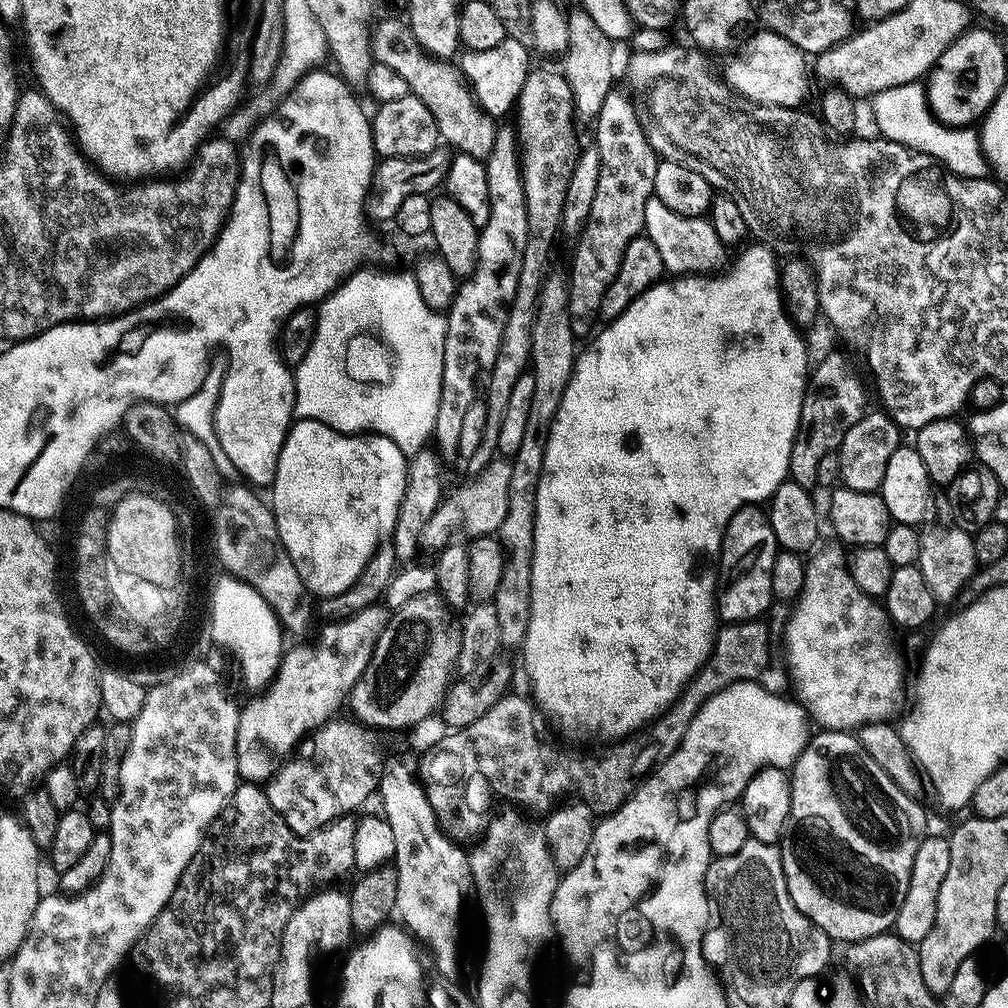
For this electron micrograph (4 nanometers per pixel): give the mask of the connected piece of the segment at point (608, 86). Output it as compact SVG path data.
M582 10L569 11L567 13L569 26L569 44L566 46L562 61L562 73L569 83L570 90L573 92L573 110L575 119L582 122L595 121L596 115L602 110L602 102L606 102L606 94L613 91L612 84L612 48L614 42L598 30L594 18Z

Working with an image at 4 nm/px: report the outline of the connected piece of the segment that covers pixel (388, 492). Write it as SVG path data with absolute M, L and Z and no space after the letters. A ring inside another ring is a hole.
M296 420L288 429L278 458L276 477L270 485L270 507L282 546L286 546L294 570L298 570L313 597L327 598L350 590L358 574L366 570L378 546L391 537L406 494L408 462L409 457L385 436L339 432L317 420Z

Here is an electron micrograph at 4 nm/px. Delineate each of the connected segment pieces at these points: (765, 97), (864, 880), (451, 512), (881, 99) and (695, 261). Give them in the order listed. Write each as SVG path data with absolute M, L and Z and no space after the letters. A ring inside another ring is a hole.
M759 30L740 48L737 56L728 60L722 79L737 96L750 104L766 104L770 108L796 108L808 96L810 64L806 53L798 50L794 42L786 42L778 34Z
M820 730L809 739L808 744L802 750L802 754L790 769L792 793L790 794L790 810L792 811L791 822L784 827L784 834L780 838L779 849L782 854L782 870L786 874L786 886L790 890L790 898L794 898L794 906L810 918L833 942L851 942L865 940L871 936L877 936L889 931L895 925L898 918L898 910L902 910L902 902L906 898L906 886L910 886L910 866L914 866L914 854L918 846L923 842L928 828L928 816L919 803L917 797L907 796L897 784L892 781L890 774L862 750L859 739L851 731L833 732Z
M495 458L470 480L472 481L470 484L462 485L453 496L452 493L445 495L438 510L434 510L434 514L430 514L430 522L426 522L426 526L422 526L421 549L444 549L449 537L456 533L460 533L465 538L491 536L499 533L502 518L506 518L506 506L510 506L511 470L511 459Z
M923 83L903 84L894 86L890 90L875 92L870 97L872 104L872 120L876 123L876 128L881 137L885 140L893 140L902 146L906 146L915 152L926 154L930 158L939 160L949 173L953 176L962 176L965 180L979 180L989 175L990 169L987 161L984 159L983 150L980 148L980 134L975 127L951 128L949 124L944 124L936 119L932 114L932 107L928 105L928 93Z
M653 198L646 202L644 232L650 238L650 242L654 242L654 247L662 257L665 273L676 276L712 274L717 271L716 267L720 263L725 263L726 246L720 241L718 234L714 234L711 219L704 216L678 214L670 210L666 202Z

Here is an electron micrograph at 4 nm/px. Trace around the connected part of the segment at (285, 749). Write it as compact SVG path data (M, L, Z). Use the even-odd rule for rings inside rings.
M383 603L371 604L335 622L328 622L320 636L320 644L313 648L289 647L285 651L271 684L257 695L260 696L257 700L243 705L236 739L241 781L263 785L308 733L337 715L340 702L343 698L345 701L366 670L389 615L389 609Z

